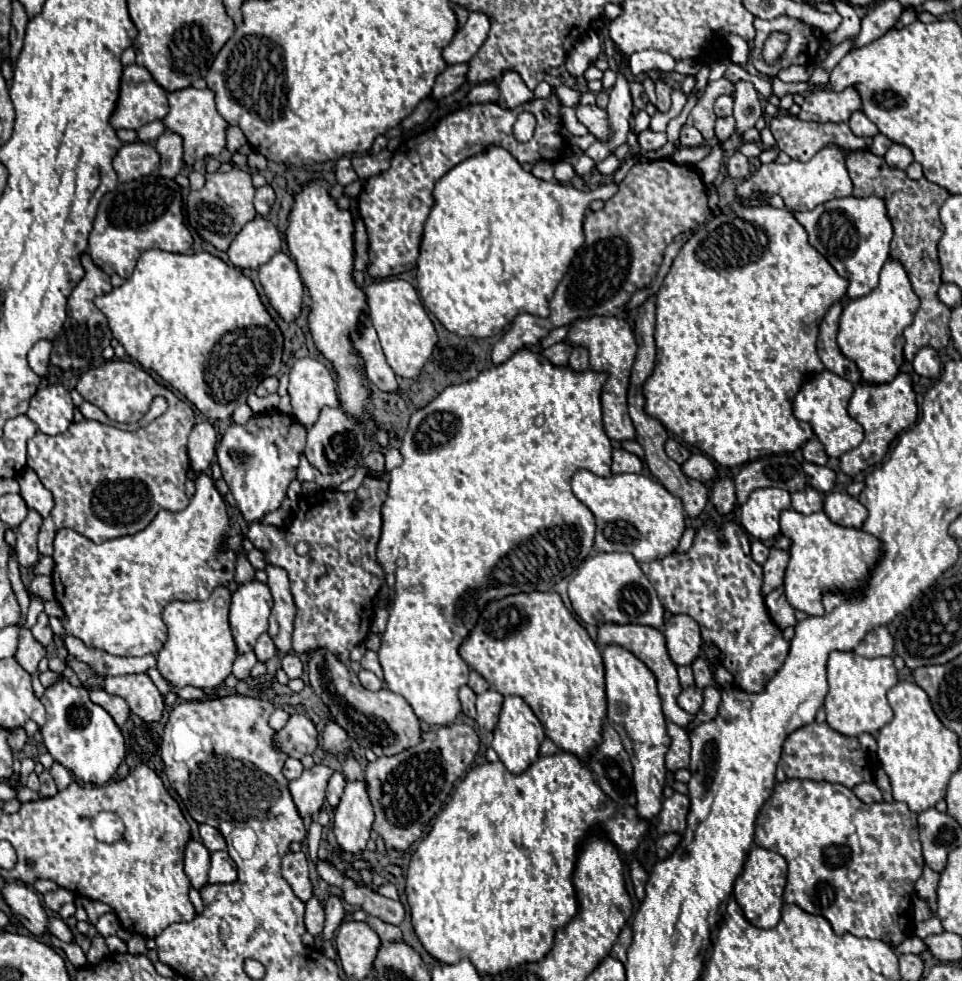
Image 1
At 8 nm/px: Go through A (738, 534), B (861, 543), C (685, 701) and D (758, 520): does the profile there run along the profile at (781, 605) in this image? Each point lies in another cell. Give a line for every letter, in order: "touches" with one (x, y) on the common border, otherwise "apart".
A: touches (770, 614)
B: touches (786, 597)
C: apart
D: apart

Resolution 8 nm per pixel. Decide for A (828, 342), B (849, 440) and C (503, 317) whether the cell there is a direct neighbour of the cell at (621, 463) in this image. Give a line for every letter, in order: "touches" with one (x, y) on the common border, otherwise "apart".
A: apart
B: apart
C: apart

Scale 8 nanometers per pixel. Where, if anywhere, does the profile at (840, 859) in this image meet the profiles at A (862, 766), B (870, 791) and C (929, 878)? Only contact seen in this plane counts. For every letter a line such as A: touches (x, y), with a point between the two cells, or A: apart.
A: touches (817, 781)
B: touches (862, 800)
C: touches (918, 879)

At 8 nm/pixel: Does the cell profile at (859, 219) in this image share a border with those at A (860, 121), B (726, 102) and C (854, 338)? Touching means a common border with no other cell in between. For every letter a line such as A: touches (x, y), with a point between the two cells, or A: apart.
A: apart
B: apart
C: touches (875, 286)

